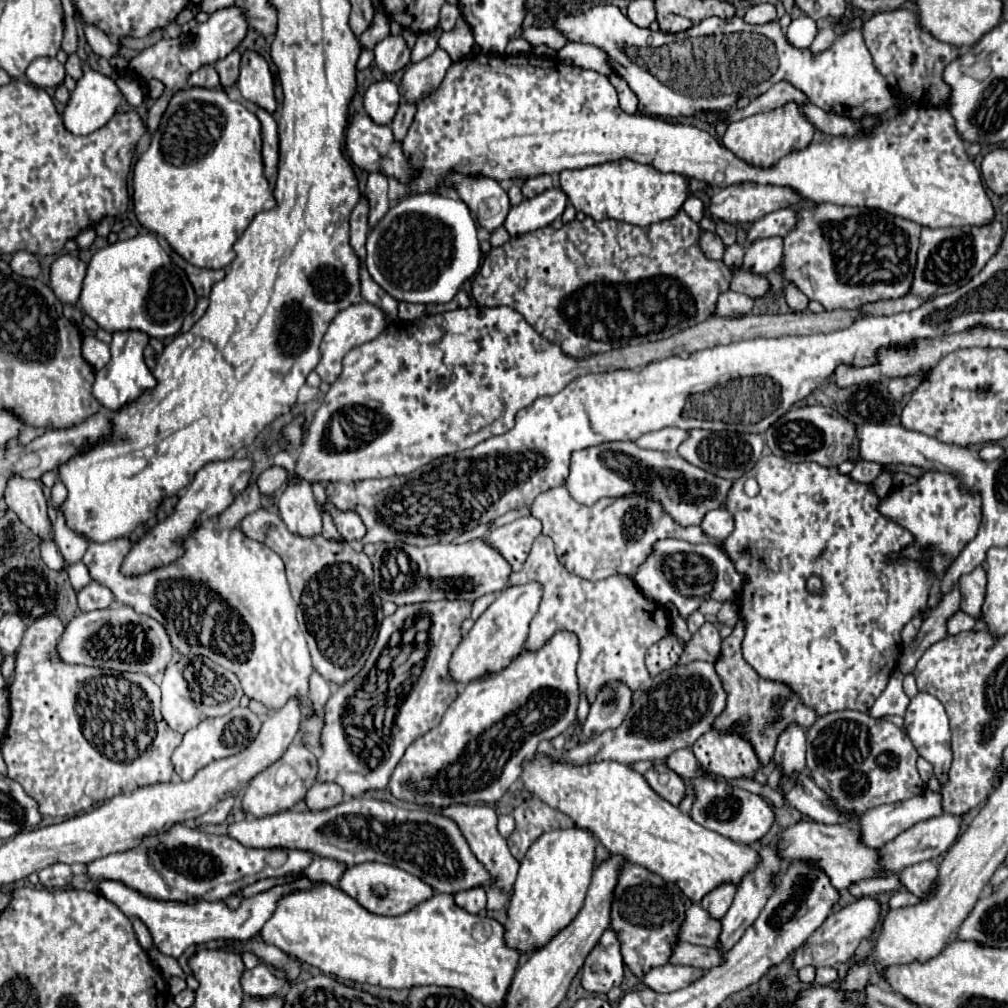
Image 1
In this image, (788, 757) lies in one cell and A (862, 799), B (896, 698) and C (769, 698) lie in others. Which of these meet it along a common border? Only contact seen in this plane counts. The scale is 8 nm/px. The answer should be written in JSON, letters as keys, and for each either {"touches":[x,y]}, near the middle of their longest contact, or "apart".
{"A":{"touches":[805,750]},"B":"apart","C":{"touches":[782,731]}}

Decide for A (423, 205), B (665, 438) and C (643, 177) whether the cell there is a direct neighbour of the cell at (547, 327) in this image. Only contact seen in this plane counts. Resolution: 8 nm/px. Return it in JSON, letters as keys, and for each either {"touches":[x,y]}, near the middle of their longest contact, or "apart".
{"A":{"touches":[477,270]},"B":"apart","C":{"touches":[633,224]}}

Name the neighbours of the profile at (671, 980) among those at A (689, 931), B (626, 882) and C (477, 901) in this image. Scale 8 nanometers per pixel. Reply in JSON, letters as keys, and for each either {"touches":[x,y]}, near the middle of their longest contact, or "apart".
{"A":"apart","B":{"touches":[652,968]},"C":"apart"}

